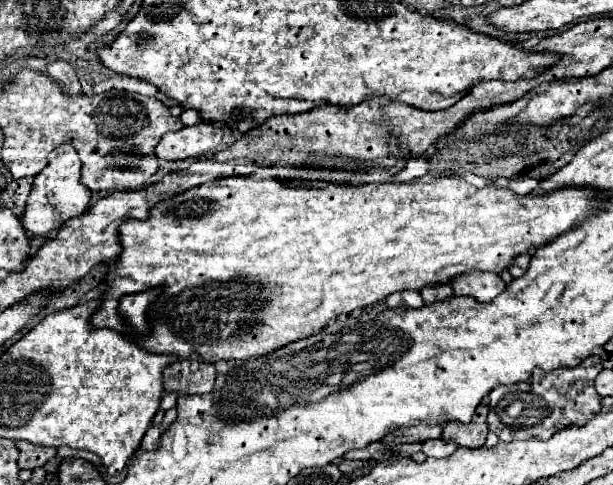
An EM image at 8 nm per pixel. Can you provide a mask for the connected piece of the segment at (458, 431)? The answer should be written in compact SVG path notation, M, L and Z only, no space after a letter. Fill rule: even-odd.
M480 404L470 424L456 424L456 422L446 424L442 430L442 438L452 440L462 448L480 448L484 446L486 434L488 434L486 416L488 416L488 406Z

